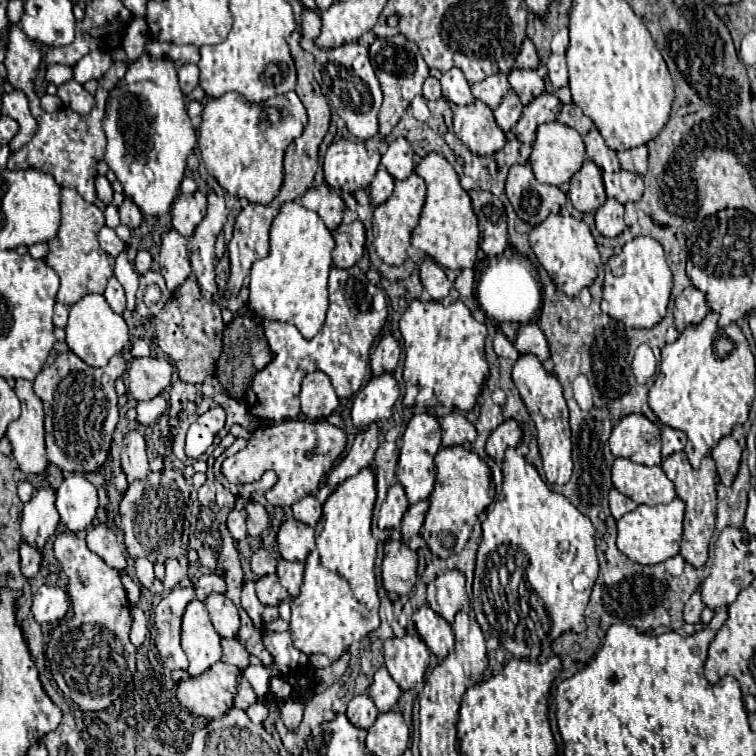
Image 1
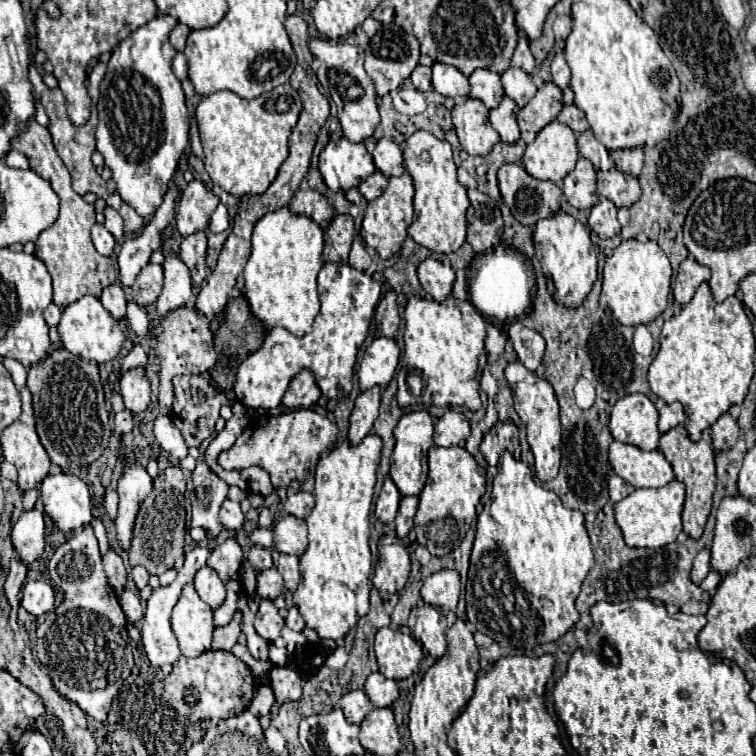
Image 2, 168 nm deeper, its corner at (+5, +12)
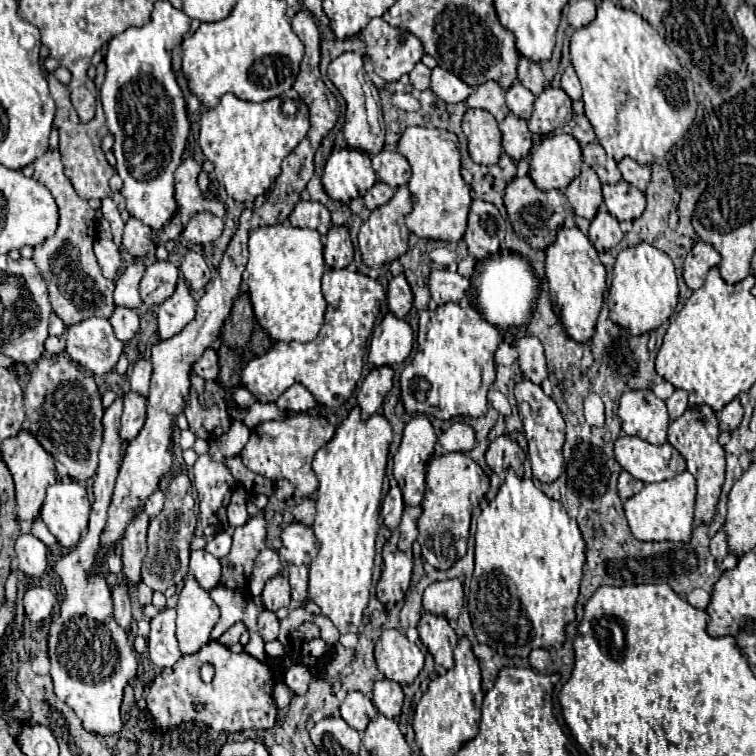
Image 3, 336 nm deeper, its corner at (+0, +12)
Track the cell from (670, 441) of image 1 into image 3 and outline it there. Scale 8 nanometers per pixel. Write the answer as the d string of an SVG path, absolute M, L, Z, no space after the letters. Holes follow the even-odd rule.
M674 390L674 394L666 400L666 406L668 406L670 420L676 420L676 418L682 416L684 410L688 408L688 392L684 392L684 390Z

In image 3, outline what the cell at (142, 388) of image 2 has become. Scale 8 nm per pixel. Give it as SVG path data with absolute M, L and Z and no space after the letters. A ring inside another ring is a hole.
M126 392L124 396L124 414L122 414L122 428L120 438L122 442L130 442L138 436L146 420L146 398L138 396L136 392Z

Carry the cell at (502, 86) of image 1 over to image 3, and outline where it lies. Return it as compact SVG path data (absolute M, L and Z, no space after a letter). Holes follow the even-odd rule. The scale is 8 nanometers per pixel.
M484 82L484 84L480 84L470 94L470 98L466 100L466 104L470 108L488 110L498 122L502 122L504 116L508 114L508 106L504 102L504 90L496 82Z

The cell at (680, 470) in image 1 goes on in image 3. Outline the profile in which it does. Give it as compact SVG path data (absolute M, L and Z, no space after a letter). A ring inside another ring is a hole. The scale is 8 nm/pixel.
M704 406L704 408L688 408L680 418L676 418L670 428L668 428L668 442L686 458L688 464L688 472L694 474L696 482L698 482L698 494L696 494L696 518L702 522L710 522L714 512L716 512L716 504L718 504L718 496L724 484L724 468L726 468L726 460L724 460L724 448L718 444L718 418L712 412L712 408Z

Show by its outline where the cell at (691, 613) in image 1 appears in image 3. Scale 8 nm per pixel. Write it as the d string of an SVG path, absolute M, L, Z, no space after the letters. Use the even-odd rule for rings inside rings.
M724 530L716 532L716 536L712 538L710 552L716 558L716 562L722 562L722 558L726 558L726 554L728 554L728 542L726 542L726 532Z

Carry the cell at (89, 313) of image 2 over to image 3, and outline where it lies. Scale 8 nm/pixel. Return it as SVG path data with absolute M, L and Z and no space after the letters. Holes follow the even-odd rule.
M90 318L66 330L68 356L90 374L110 372L122 350L124 344L114 336L110 322L104 318Z

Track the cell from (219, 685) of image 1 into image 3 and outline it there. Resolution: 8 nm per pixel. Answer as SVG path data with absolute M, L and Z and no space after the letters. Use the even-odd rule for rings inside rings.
M210 640L208 644L204 644L204 648L200 648L200 652L190 654L190 656L182 656L172 666L172 672L164 670L164 672L160 672L156 676L156 680L152 682L152 686L150 686L148 694L146 694L146 712L148 712L150 720L152 720L154 730L158 730L158 732L174 730L180 724L190 722L190 720L218 722L218 732L228 732L228 734L236 734L236 732L244 732L244 730L254 730L254 732L270 730L274 726L276 714L278 714L276 702L272 700L272 684L274 684L274 678L272 678L272 672L270 672L270 668L266 664L262 664L254 656L248 656L248 652L234 654L228 648L224 648L220 642ZM204 662L214 664L214 670L216 670L216 676L214 676L214 680L210 684L204 684L200 680L200 666ZM196 704L200 704L202 710L196 710Z

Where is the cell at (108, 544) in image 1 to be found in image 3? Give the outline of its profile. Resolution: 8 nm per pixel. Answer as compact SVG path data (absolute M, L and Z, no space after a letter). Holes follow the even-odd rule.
M114 586L112 588L112 600L114 600L114 620L130 632L132 628L132 614L130 614L130 598L124 586Z

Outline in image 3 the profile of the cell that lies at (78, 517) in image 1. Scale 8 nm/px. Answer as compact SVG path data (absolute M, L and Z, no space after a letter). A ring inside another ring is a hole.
M58 480L48 488L40 516L62 548L72 548L78 544L82 530L88 528L88 514L86 488L74 480Z

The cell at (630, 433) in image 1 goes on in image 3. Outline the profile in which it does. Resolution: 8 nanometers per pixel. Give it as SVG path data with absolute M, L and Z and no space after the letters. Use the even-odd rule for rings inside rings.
M630 390L620 398L622 430L628 436L638 436L650 444L664 444L670 424L664 400L656 398L652 390Z

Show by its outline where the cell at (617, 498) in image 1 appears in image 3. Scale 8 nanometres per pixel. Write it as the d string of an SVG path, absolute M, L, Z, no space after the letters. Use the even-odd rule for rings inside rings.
M626 470L620 472L620 478L618 478L618 494L622 500L628 500L630 496L636 494L638 486L642 486L634 476L630 476Z

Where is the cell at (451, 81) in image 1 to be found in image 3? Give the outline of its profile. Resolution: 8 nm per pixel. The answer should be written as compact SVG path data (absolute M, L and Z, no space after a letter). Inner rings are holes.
M436 66L432 70L432 82L430 82L430 90L436 94L436 98L448 102L448 104L458 104L464 102L470 94L472 94L472 86L464 84L458 76L454 76L452 72Z

